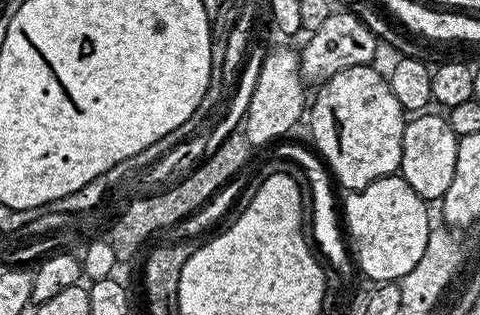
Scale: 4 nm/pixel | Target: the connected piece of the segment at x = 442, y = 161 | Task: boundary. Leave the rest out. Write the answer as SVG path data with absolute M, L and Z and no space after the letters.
M414 115L406 123L403 130L399 172L405 177L411 190L415 190L415 194L419 194L422 200L437 202L447 194L447 186L451 186L451 178L455 178L455 158L459 137L444 115L429 115Z

